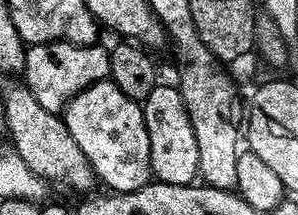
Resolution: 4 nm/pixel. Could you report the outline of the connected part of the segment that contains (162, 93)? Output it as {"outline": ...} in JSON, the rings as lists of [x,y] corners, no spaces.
{"outline":[[[159,85],[151,89],[143,104],[147,137],[151,145],[152,178],[167,185],[187,185],[198,178],[199,150],[195,141],[195,132],[188,119],[185,102],[176,86]]]}

